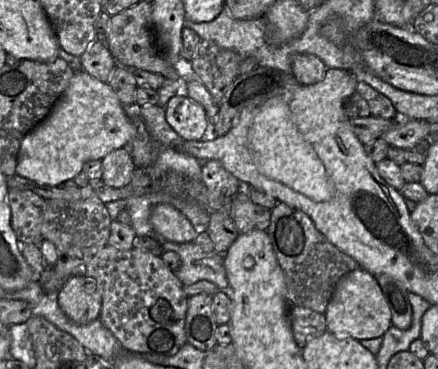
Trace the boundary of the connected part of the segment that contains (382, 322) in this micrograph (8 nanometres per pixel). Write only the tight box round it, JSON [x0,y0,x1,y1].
[324,268,392,340]

